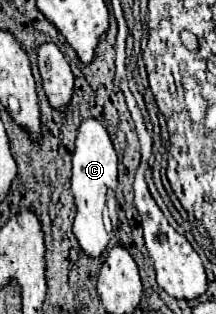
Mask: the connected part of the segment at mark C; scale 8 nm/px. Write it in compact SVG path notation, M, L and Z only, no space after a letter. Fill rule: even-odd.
M85 118L77 132L75 152L73 152L73 176L71 176L71 190L75 196L77 216L73 222L73 234L79 240L79 246L89 256L99 256L115 228L117 228L117 154L111 142L107 128L97 118Z

